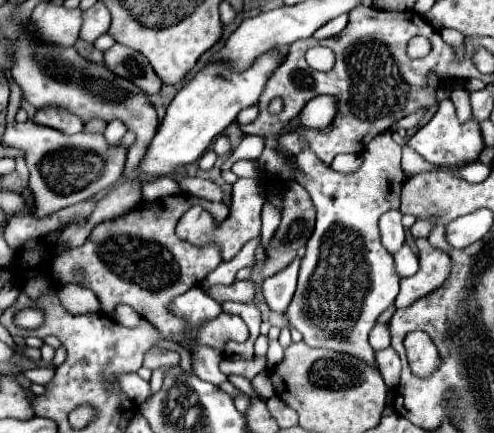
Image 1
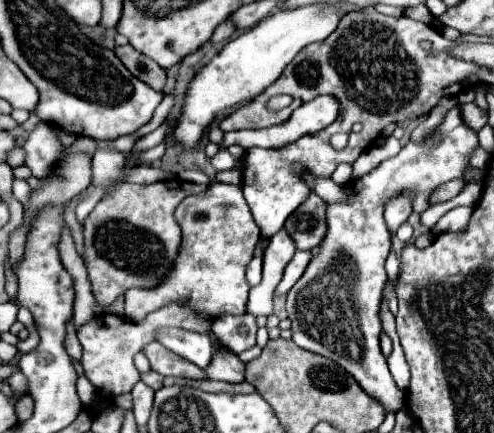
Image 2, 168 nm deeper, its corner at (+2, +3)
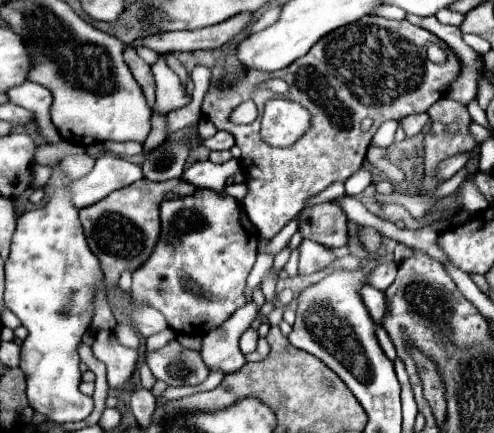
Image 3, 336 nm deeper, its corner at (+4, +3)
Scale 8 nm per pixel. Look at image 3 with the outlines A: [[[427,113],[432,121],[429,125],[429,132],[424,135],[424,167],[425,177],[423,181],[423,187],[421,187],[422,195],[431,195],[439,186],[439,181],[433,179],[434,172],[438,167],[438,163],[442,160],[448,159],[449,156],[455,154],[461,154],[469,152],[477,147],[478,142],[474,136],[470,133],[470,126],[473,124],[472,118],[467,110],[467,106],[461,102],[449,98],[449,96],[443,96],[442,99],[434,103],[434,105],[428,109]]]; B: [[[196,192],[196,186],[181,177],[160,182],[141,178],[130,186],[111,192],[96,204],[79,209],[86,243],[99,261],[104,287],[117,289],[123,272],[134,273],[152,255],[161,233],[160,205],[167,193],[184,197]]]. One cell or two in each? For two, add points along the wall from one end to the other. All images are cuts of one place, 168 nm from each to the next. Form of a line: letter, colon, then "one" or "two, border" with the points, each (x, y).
A: one
B: one

